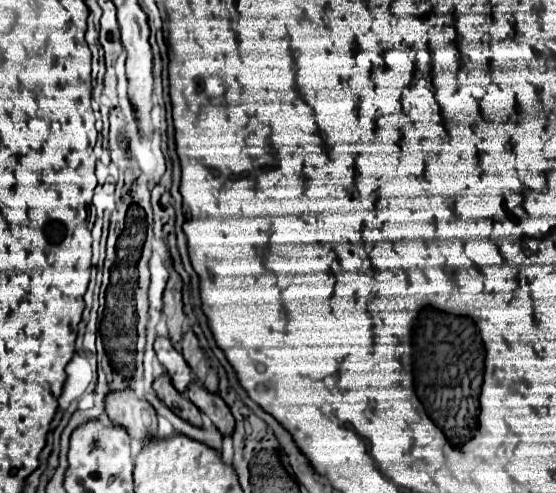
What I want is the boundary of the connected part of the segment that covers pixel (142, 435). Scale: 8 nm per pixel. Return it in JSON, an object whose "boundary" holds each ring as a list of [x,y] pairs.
{"boundary":[[[108,391],[104,403],[106,403],[106,413],[110,421],[122,423],[130,431],[130,437],[144,441],[156,435],[156,411],[148,401],[142,401],[134,391]]]}

